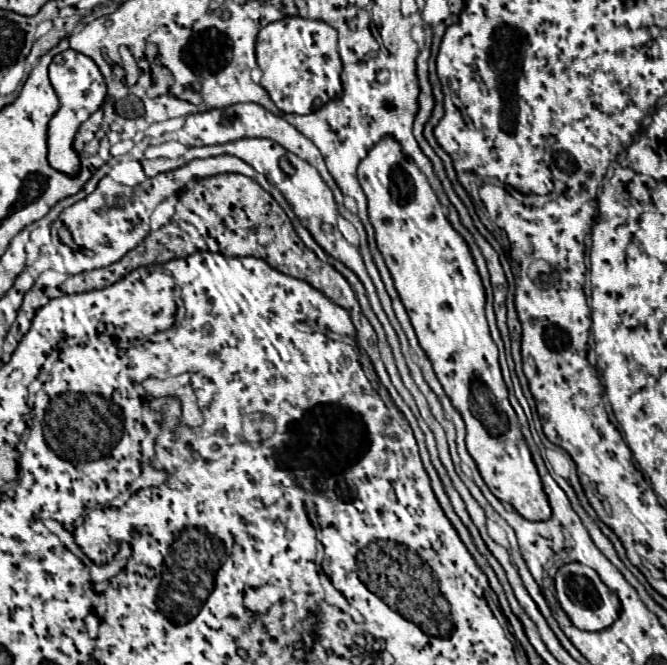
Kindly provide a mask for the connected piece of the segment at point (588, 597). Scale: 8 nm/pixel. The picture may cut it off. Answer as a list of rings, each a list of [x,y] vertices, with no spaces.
[[[582,565],[576,567],[576,573],[556,575],[556,597],[570,621],[582,631],[602,631],[620,617],[620,599],[602,583],[596,573],[588,573],[588,567]]]

